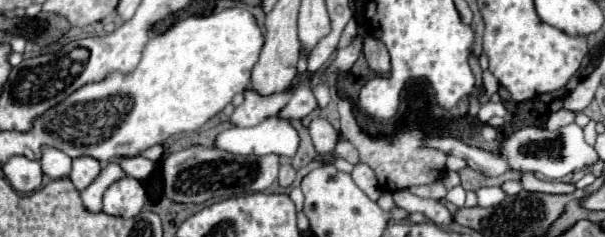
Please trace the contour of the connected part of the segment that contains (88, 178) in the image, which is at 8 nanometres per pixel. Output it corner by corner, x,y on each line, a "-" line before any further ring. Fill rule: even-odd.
77,157
73,159
73,169
69,173
69,179
77,191
83,191
85,187
89,187
89,183
93,183
93,179
97,179
99,173
101,173
99,161
95,161
93,157

